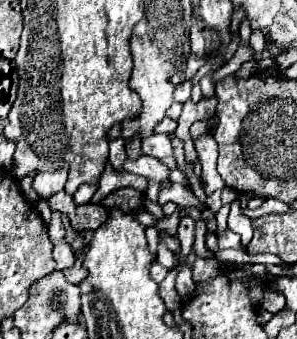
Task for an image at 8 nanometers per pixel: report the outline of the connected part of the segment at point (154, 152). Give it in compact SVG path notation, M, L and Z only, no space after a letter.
M153 135L147 137L143 141L143 153L157 157L157 159L165 159L165 157L173 157L173 143L169 135Z

